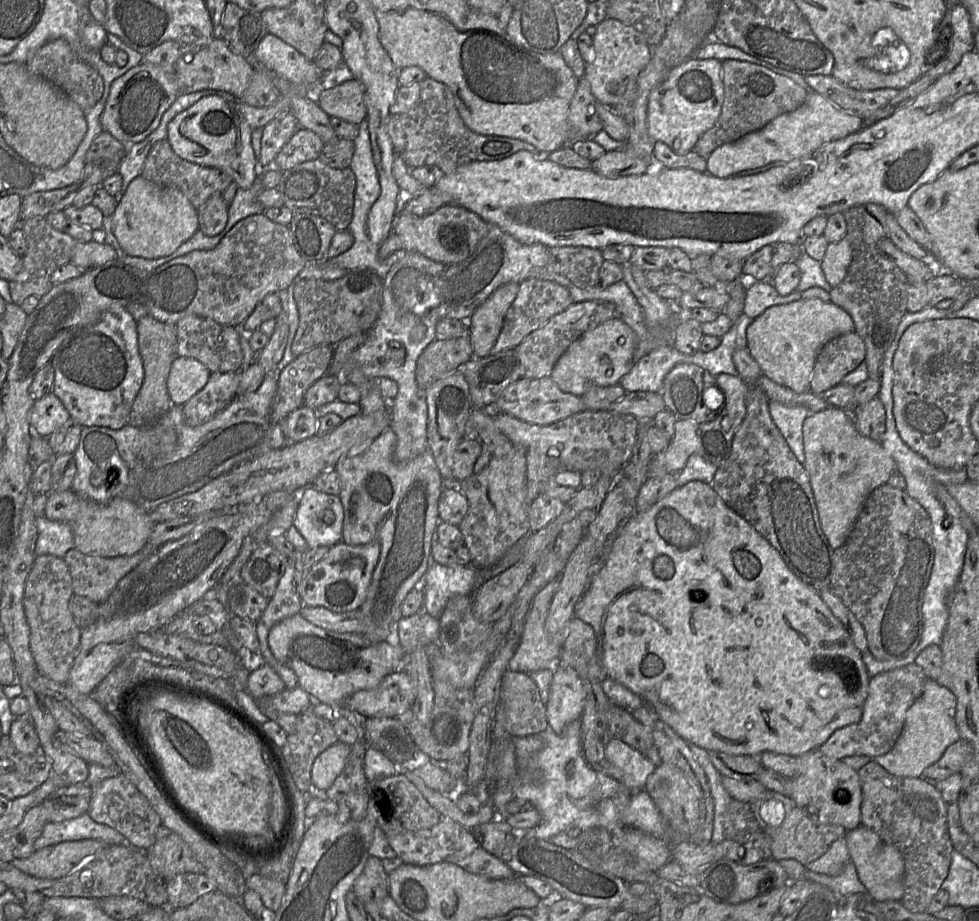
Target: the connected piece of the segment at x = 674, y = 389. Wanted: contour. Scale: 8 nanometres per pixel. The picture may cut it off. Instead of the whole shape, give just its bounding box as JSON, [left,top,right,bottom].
[661,363,724,422]

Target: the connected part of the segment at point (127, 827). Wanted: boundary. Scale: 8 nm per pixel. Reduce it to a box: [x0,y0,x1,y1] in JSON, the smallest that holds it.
[87,773,161,851]

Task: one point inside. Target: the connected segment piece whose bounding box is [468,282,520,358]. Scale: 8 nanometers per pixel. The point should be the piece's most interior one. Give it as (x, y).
(484, 326)

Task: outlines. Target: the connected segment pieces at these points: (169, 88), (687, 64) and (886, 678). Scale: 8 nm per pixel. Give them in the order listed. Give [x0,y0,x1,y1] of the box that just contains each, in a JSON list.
[[100,61,178,145],[647,57,723,155],[816,662,926,760]]

